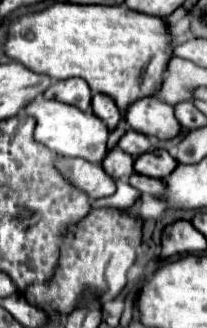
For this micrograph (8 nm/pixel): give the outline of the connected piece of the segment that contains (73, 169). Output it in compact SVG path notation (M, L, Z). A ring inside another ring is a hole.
M59 157L57 159L57 167L63 171L63 175L73 185L83 189L91 199L109 197L117 189L115 179L111 179L103 171L101 165L93 165L93 163L85 161L85 159L65 159L65 157Z

